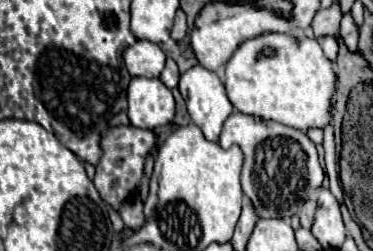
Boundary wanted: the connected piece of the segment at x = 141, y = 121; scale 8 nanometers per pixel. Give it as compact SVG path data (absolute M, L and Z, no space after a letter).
M133 78L127 100L127 114L135 128L155 130L175 118L175 98L159 78Z

